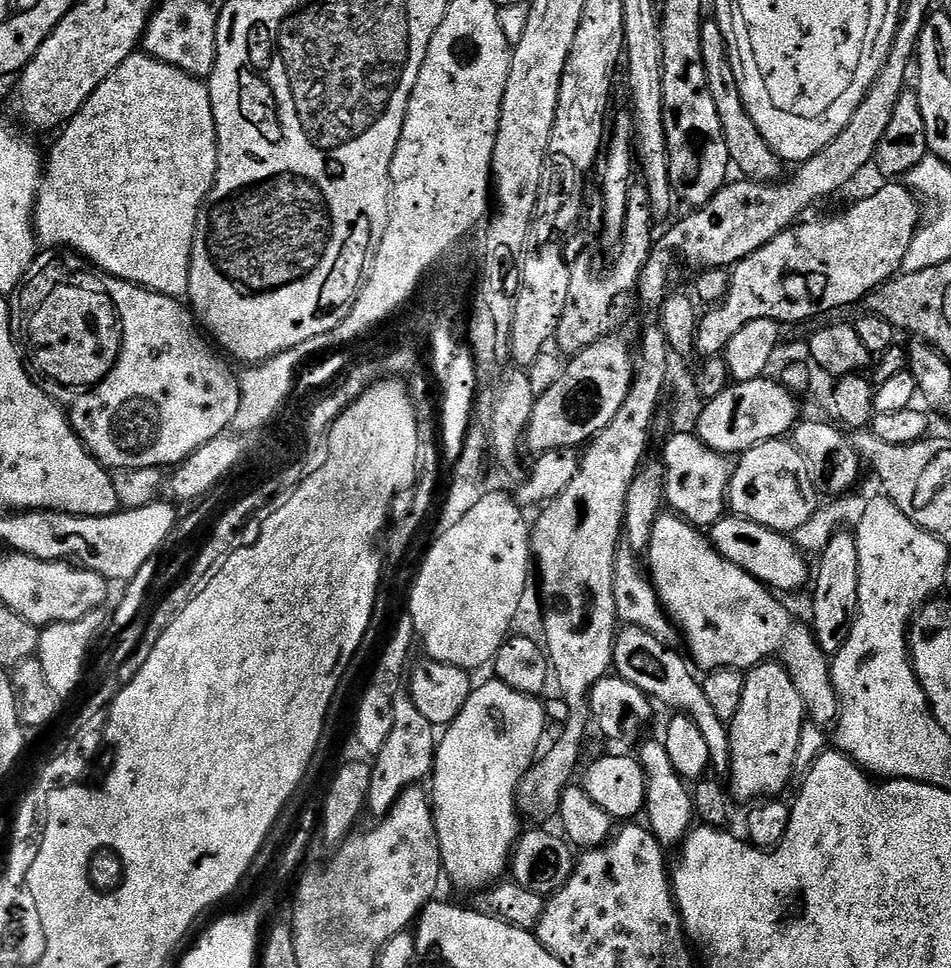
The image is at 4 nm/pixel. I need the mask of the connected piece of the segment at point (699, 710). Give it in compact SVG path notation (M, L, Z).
M624 626L616 633L612 667L615 675L630 682L630 686L638 686L638 690L646 693L657 705L665 704L666 707L673 708L673 713L694 718L694 722L698 722L698 730L706 734L706 746L710 749L712 759L711 771L716 771L717 777L727 777L732 771L729 725L722 718L718 718L718 714L714 714L714 709L704 693L703 683L698 676L696 680L697 673L690 667L689 661L681 656L665 641L654 638L654 634L641 628Z

